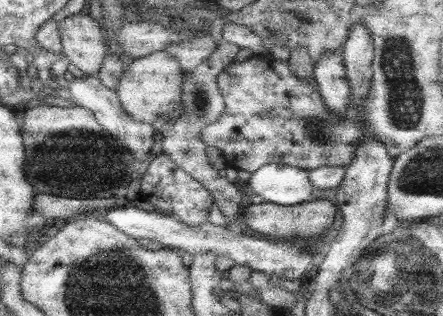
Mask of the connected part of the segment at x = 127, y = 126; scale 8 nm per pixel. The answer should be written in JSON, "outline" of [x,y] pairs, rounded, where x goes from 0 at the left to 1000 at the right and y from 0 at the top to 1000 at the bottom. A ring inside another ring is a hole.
{"outline":[[[217,241],[156,244],[156,259],[156,275],[149,278],[156,291],[156,320],[181,342],[201,348],[233,411],[260,437],[271,462],[282,465],[291,484],[300,487],[300,503],[314,525],[336,500],[336,481],[348,449],[345,421],[352,415],[343,392],[305,383],[273,339],[262,291],[237,275]]]}

